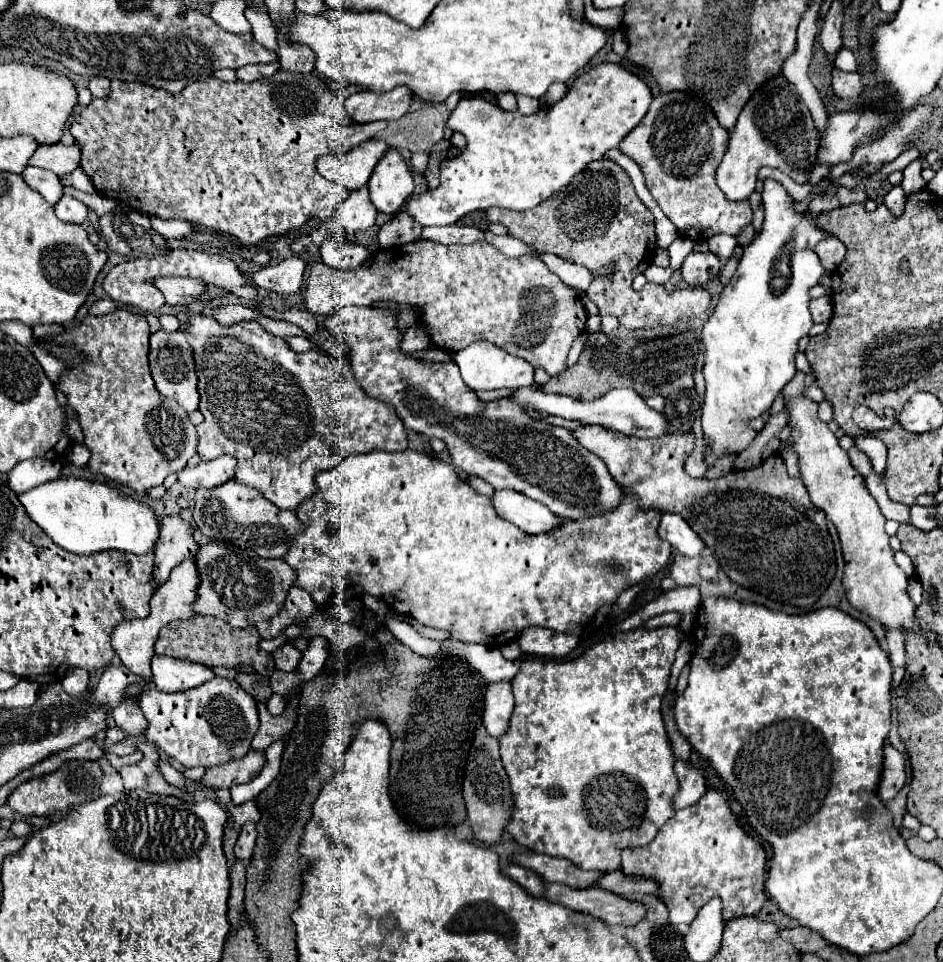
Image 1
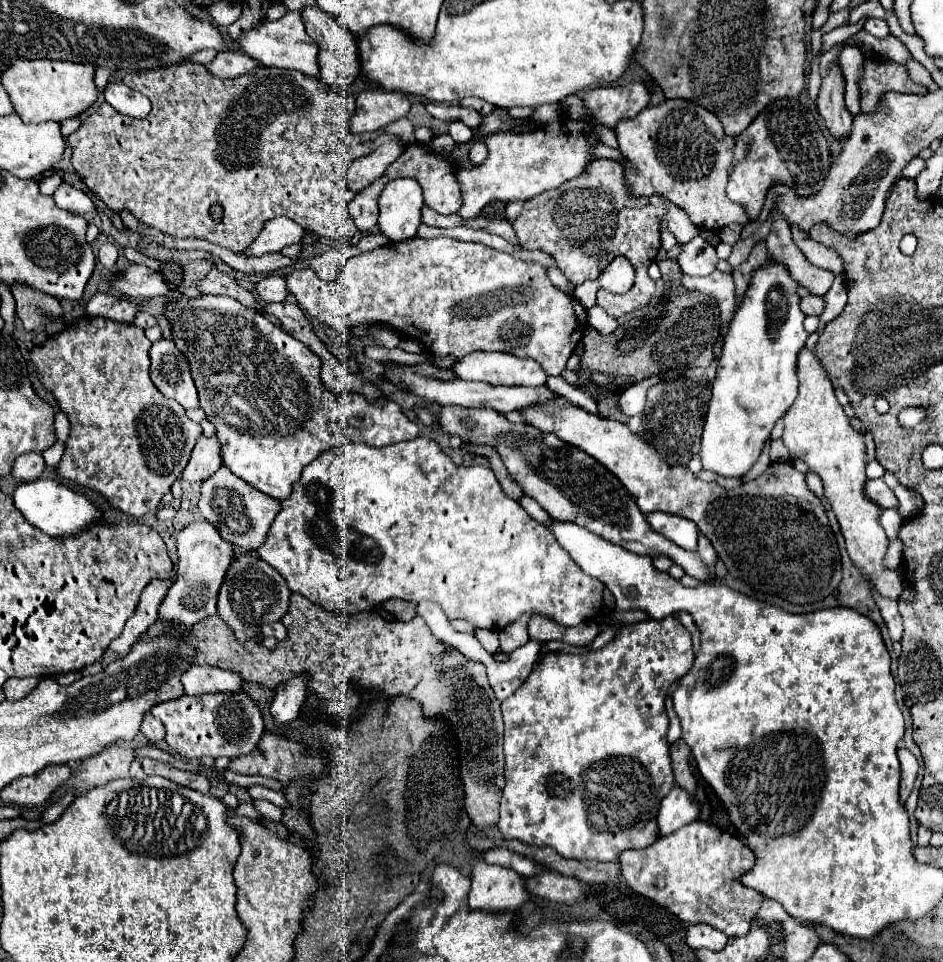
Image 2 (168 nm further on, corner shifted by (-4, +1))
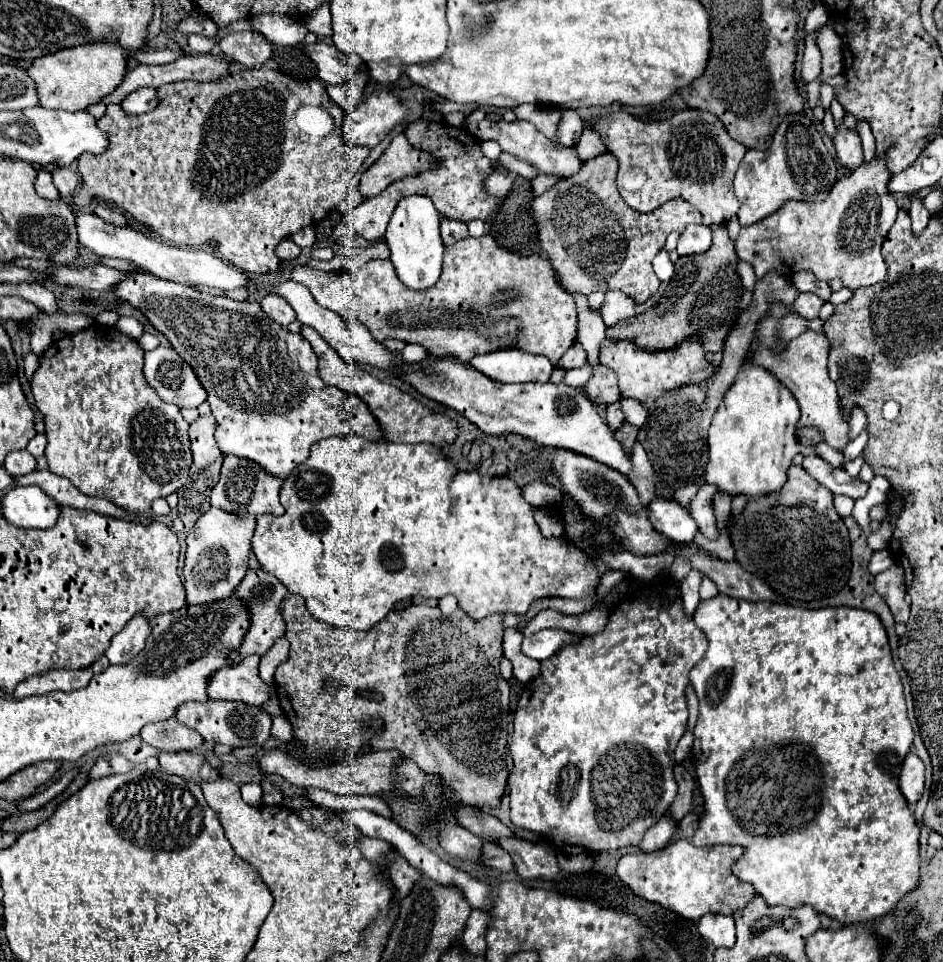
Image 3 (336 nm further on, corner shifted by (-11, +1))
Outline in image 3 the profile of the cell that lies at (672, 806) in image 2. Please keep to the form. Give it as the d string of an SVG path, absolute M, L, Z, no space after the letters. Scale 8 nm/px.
M665 814L653 828L647 830L647 834L643 836L639 848L643 852L665 848L665 844L669 844L669 840L673 838L675 832L677 832L677 820L673 820L669 814Z

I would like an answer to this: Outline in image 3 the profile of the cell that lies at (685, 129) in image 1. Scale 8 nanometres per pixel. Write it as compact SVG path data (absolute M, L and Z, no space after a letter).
M687 108L687 110L675 112L669 120L645 122L645 120L639 120L639 118L619 110L619 112L613 112L609 116L601 116L589 124L599 132L607 150L613 156L617 156L617 160L619 160L617 186L619 186L623 200L633 210L651 212L671 198L683 198L701 212L705 226L723 224L731 216L737 214L739 202L733 194L733 176L735 176L737 166L739 166L741 158L745 156L747 148L729 136L727 128L723 126L723 122L715 114Z

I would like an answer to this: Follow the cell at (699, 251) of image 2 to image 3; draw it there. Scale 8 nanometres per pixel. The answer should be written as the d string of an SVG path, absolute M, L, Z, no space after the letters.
M687 226L687 230L679 236L677 252L679 256L703 254L711 248L711 228L709 226Z

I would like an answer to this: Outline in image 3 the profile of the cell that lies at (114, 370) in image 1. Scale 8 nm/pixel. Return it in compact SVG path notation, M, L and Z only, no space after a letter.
M91 324L77 334L55 340L41 354L39 368L31 380L37 408L45 414L49 440L45 456L49 470L69 478L79 492L111 500L129 512L147 512L155 498L167 498L177 492L187 482L193 464L189 422L181 416L179 406L163 402L147 384L143 360L145 350L135 338L121 334L113 326Z

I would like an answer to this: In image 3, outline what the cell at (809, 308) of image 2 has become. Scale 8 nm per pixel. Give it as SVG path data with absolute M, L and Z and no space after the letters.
M799 294L797 300L793 302L793 308L795 308L801 316L805 316L805 318L809 318L809 320L819 316L821 306L823 306L823 300L821 300L819 296L815 296L815 294Z

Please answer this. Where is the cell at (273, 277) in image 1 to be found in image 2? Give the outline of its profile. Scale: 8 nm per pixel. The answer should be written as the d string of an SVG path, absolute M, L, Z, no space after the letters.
M264 276L256 284L256 292L264 304L274 304L274 302L284 302L288 296L286 288L286 278L282 276Z

